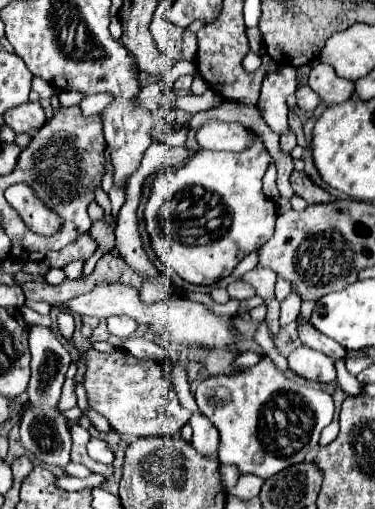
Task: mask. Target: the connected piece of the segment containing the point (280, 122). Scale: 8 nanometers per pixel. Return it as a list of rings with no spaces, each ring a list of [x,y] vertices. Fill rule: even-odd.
[[[291,66],[283,68],[281,72],[269,70],[263,80],[263,90],[259,96],[259,108],[263,120],[275,134],[285,134],[289,122],[285,118],[285,98],[297,90],[295,72]]]

